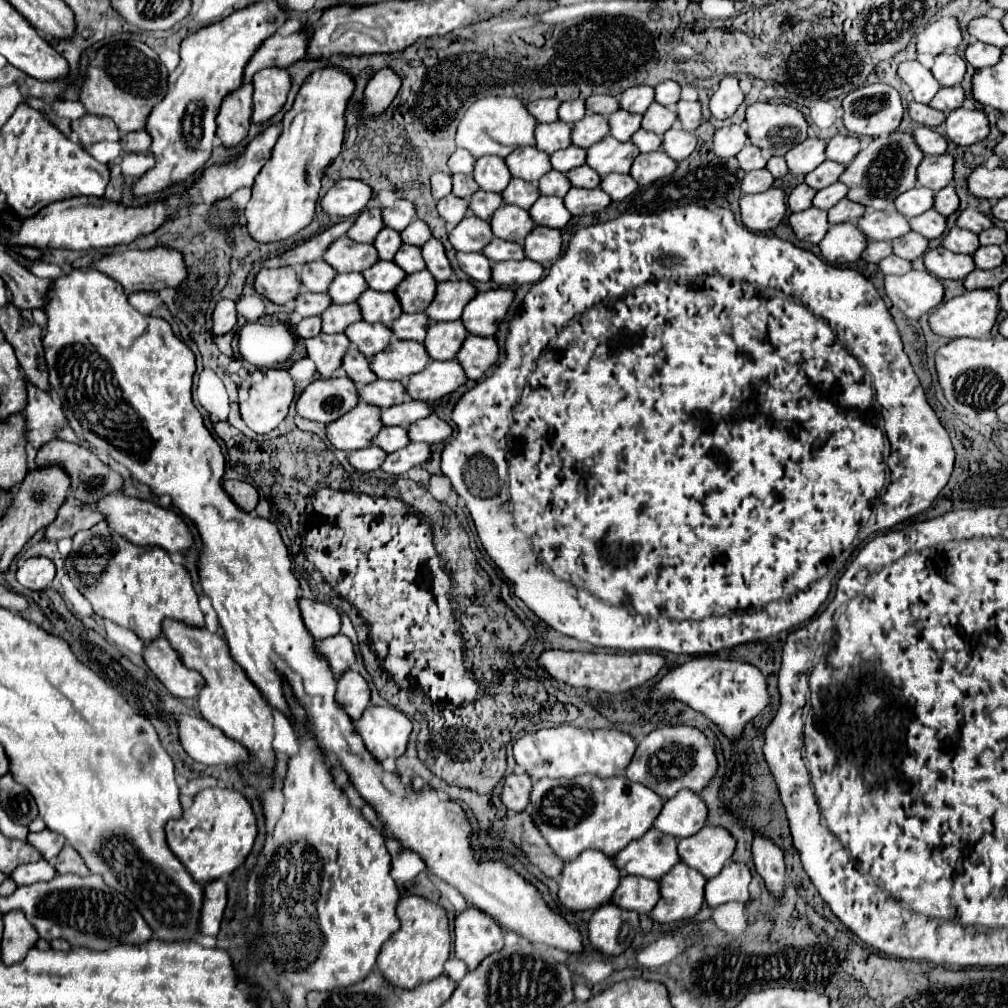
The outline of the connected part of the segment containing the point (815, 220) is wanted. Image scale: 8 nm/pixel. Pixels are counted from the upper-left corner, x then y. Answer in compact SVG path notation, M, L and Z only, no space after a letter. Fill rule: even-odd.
M808 208L804 212L792 214L788 222L790 222L790 226L792 226L792 230L800 242L818 244L828 230L826 212L818 210L818 208Z

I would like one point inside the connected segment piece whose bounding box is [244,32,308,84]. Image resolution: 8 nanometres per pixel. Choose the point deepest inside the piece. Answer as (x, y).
(277, 51)

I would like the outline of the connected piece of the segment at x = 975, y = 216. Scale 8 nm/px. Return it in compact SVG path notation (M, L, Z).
M966 208L966 210L960 212L960 216L958 216L958 220L956 220L956 226L966 228L966 230L970 230L970 232L974 232L974 234L980 234L982 230L990 228L992 222L990 222L982 212L978 212L978 210L974 210L974 208Z

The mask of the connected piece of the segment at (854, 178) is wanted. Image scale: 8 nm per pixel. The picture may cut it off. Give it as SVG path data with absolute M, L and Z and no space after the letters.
M892 132L886 136L882 146L882 136L874 138L858 156L846 166L844 174L838 178L842 184L848 186L846 198L866 206L868 210L884 210L894 204L896 196L916 186L916 168L924 158L922 150L916 148L916 142L910 134Z

